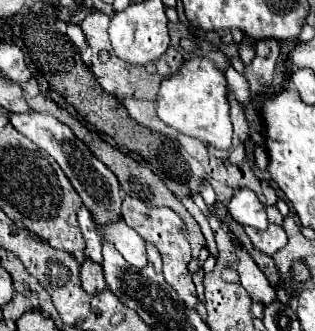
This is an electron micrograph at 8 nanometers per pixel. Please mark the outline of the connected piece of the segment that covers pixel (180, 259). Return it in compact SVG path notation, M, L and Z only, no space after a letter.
M124 198L124 220L130 228L134 228L146 242L154 244L156 250L160 252L162 256L162 271L165 281L178 292L178 296L184 300L184 304L188 308L194 308L196 302L198 302L198 296L196 296L196 288L192 284L192 274L188 272L188 262L192 258L190 254L190 244L184 236L184 222L172 212L172 210L166 210L166 208L150 208L146 204L142 204L138 198Z

